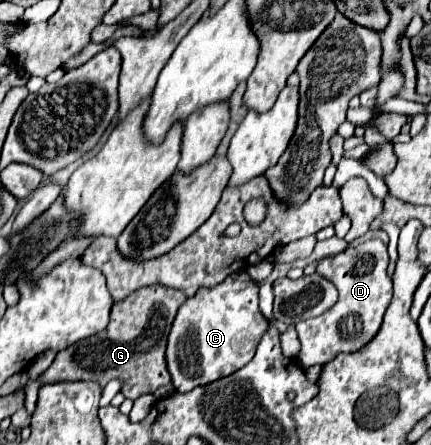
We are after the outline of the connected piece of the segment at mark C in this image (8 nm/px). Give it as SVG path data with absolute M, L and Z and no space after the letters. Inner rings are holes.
M235 272L229 278L225 278L221 284L199 290L193 298L189 298L179 308L169 334L169 342L167 342L167 368L169 368L175 390L189 392L193 386L209 384L217 378L229 376L231 372L243 368L255 356L257 344L261 342L269 326L269 320L259 310L257 292L259 292L259 286L247 272Z

